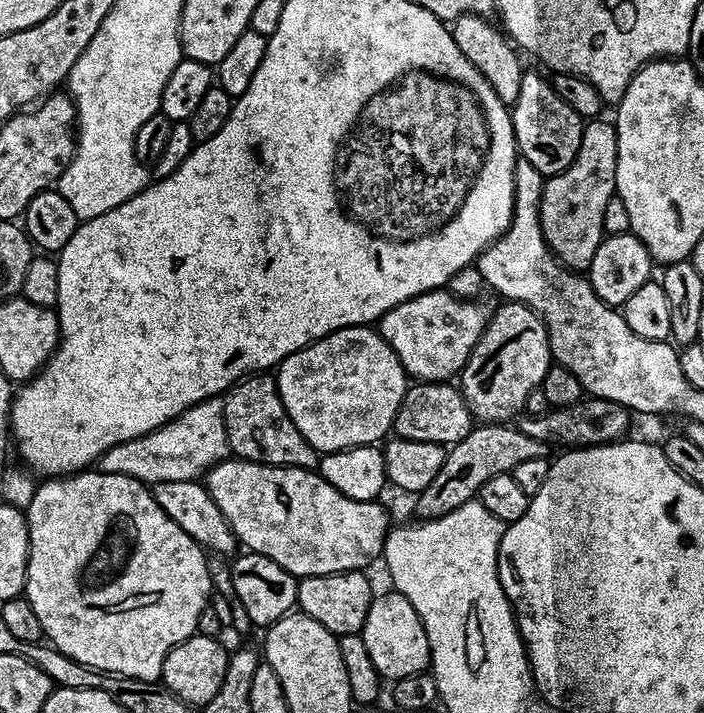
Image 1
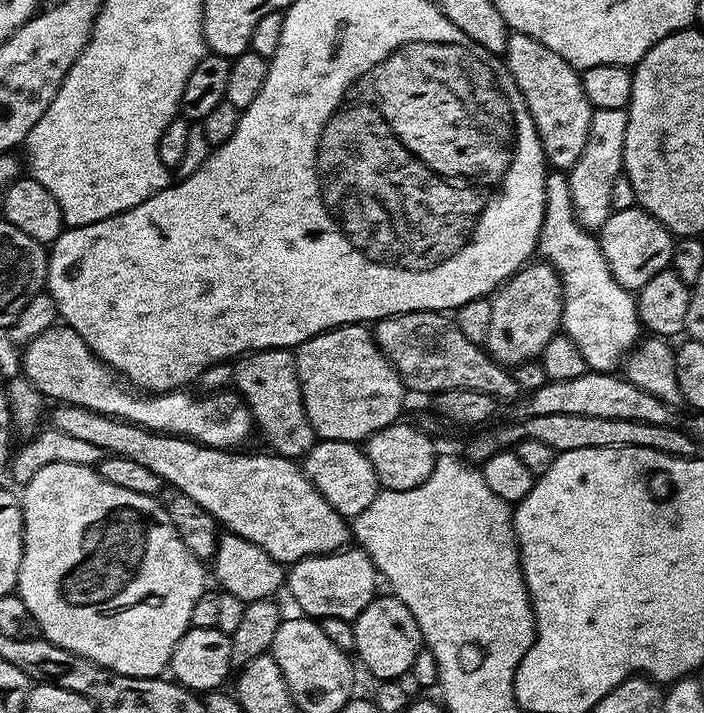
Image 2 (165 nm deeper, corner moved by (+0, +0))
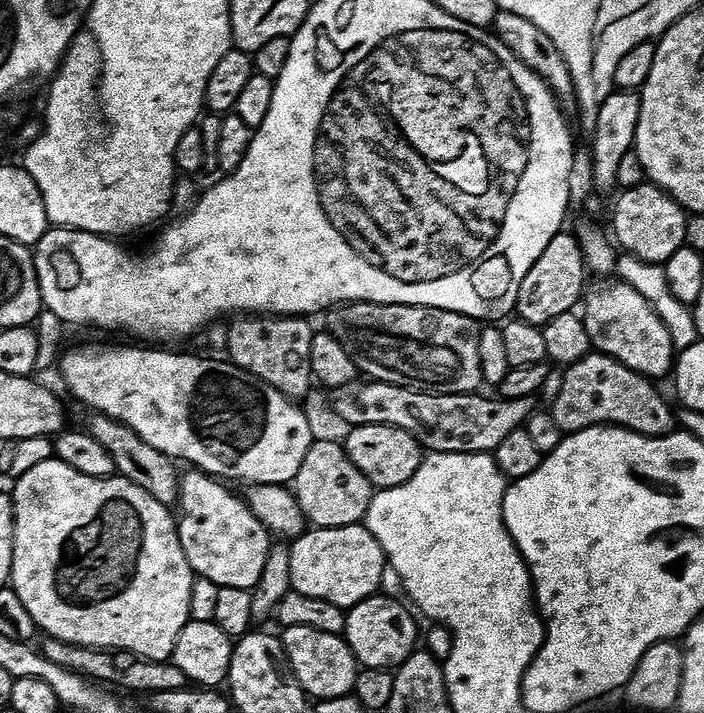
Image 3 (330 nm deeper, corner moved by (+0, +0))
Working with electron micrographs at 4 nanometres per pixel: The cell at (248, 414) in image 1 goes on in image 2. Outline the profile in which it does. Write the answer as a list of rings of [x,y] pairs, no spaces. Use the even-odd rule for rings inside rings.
[[[271,348],[239,357],[234,364],[234,388],[247,402],[259,435],[264,435],[275,455],[299,461],[315,446],[318,437],[306,418],[295,351]]]

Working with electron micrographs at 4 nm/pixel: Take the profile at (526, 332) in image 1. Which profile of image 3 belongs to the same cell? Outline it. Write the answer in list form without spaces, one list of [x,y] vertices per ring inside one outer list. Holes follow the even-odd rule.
[[[568,230],[556,232],[554,238],[546,242],[546,250],[534,258],[534,266],[526,270],[522,286],[518,286],[515,315],[531,324],[543,326],[556,315],[573,311],[581,303],[586,288],[584,276],[586,277],[584,255],[575,235]]]

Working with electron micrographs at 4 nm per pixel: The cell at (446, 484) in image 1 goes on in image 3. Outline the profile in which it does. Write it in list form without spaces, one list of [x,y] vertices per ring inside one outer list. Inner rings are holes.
[[[595,350],[563,369],[560,393],[552,400],[550,411],[561,433],[577,432],[595,424],[617,424],[643,436],[664,436],[677,427],[672,408],[655,388],[653,381],[636,373],[612,356]]]

